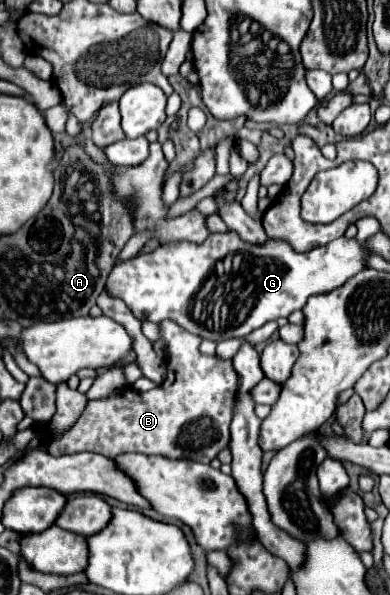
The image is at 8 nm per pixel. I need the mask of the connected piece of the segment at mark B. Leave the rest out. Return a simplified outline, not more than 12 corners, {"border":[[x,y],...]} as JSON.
{"border":[[172,320],[168,378],[88,402],[52,456],[144,452],[210,464],[238,384]]}

